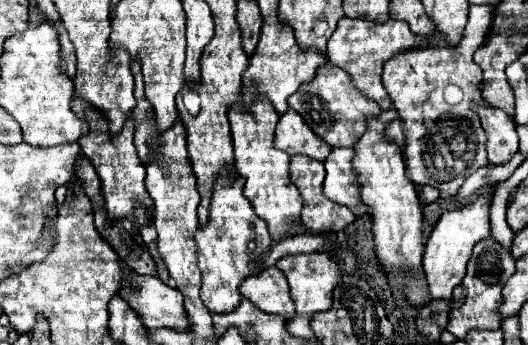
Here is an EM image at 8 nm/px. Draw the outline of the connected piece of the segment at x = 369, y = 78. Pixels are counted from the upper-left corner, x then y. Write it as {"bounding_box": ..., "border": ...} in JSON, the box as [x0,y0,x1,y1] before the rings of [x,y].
{"bounding_box":[327,16,423,110],"border":[[[343,16],[337,24],[337,30],[333,32],[333,36],[327,42],[327,58],[329,58],[329,62],[343,68],[351,76],[351,80],[359,92],[373,98],[383,110],[389,110],[391,98],[381,98],[381,92],[379,92],[381,68],[383,68],[385,60],[389,60],[391,56],[395,56],[401,50],[419,46],[422,44],[422,40],[423,36],[421,35],[420,42],[417,40],[417,35],[411,32],[408,24],[404,21],[390,18],[383,24],[373,24],[369,20],[351,20],[351,18]]]}

